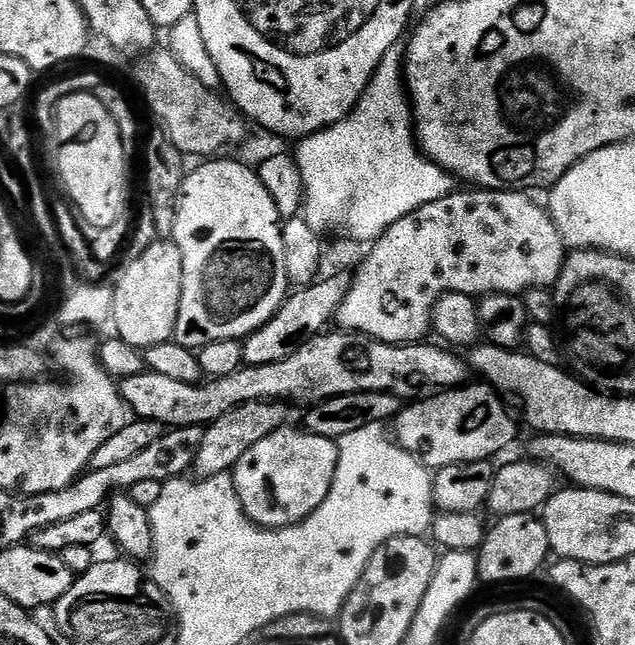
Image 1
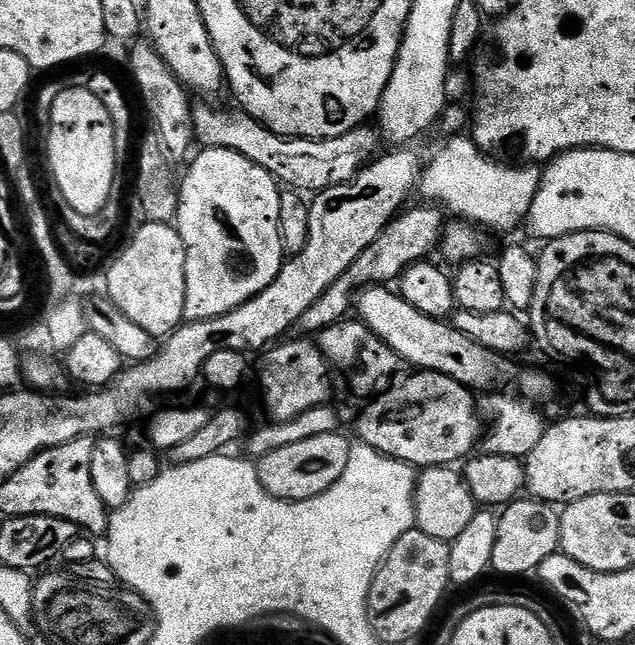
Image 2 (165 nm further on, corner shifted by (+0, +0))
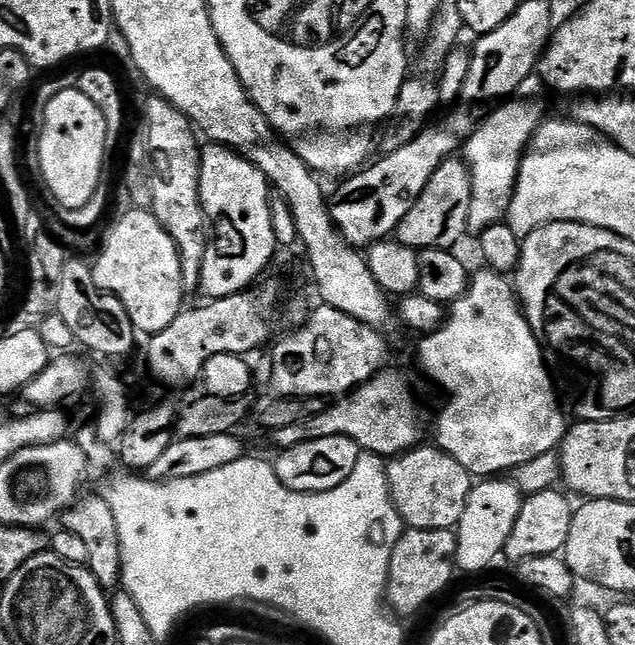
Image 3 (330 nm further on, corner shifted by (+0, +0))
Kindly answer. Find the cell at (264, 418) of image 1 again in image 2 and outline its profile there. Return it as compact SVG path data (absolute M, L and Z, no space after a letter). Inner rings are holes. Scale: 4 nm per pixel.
M296 339L300 340L292 340L289 344L277 343L259 357L260 384L264 387L265 398L268 399L268 408L276 412L272 414L283 414L285 417L296 416L302 410L310 410L329 399L330 370L324 357L320 355L317 345L308 341L311 339Z

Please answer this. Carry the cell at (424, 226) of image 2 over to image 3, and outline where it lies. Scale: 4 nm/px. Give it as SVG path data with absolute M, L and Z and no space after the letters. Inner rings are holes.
M453 158L442 162L434 174L430 174L430 182L426 182L426 190L410 206L410 214L402 218L397 226L394 238L407 248L423 250L426 248L455 249L456 243L468 232L470 218L470 202L472 201L472 172L463 158Z

